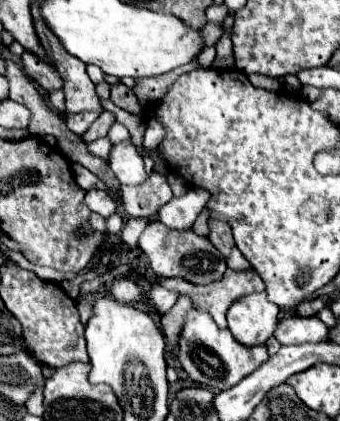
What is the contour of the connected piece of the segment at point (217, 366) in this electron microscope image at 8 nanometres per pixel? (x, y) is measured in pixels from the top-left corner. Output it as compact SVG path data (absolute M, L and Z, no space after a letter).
M190 308L184 324L178 334L178 348L176 358L182 366L182 370L196 382L212 388L212 390L226 390L238 384L244 376L254 372L260 364L268 360L268 348L266 346L244 346L240 344L230 330L220 330L212 316L206 310Z

